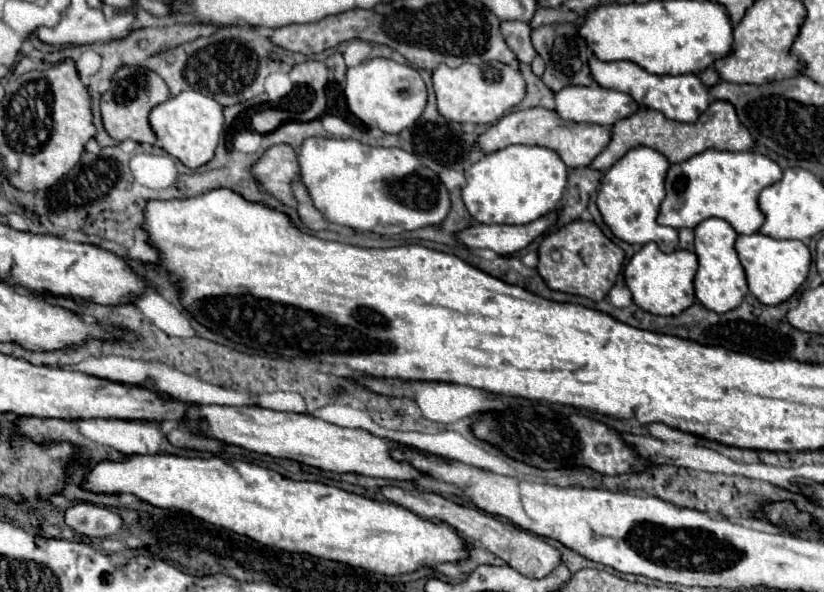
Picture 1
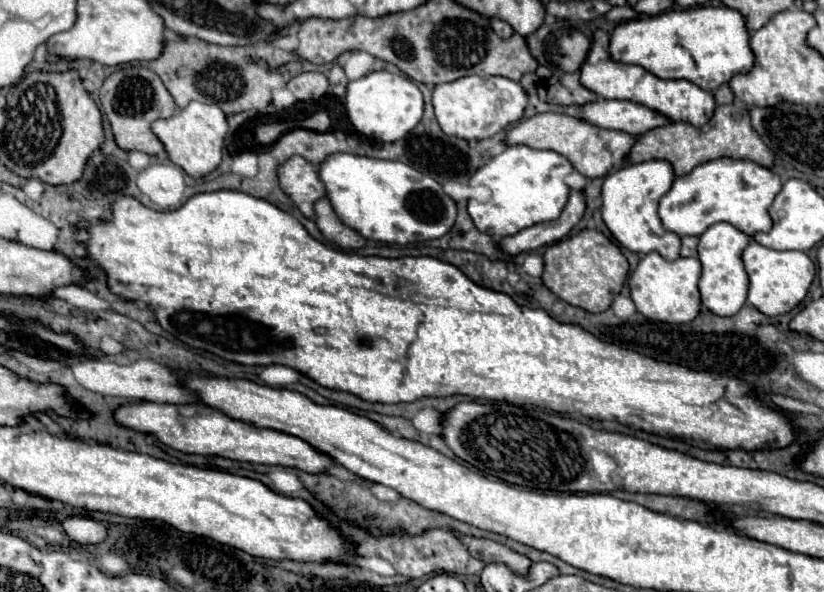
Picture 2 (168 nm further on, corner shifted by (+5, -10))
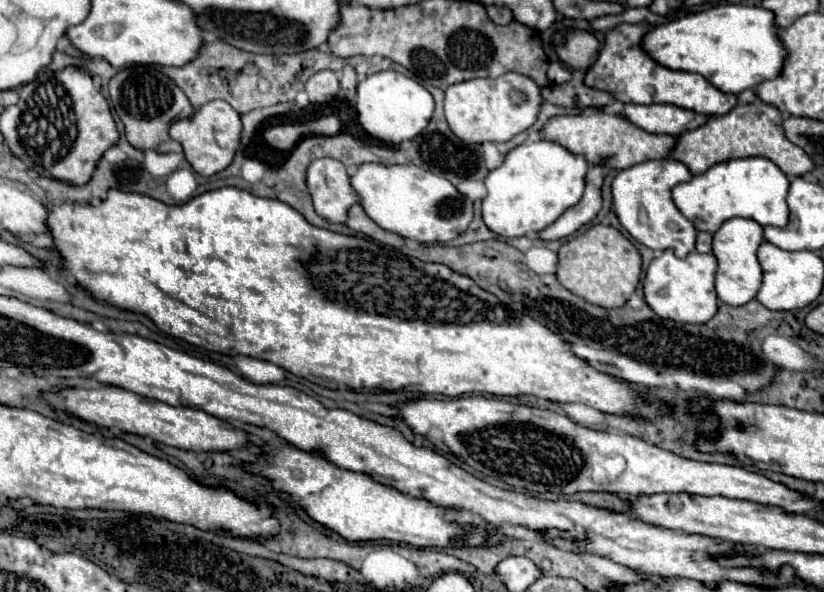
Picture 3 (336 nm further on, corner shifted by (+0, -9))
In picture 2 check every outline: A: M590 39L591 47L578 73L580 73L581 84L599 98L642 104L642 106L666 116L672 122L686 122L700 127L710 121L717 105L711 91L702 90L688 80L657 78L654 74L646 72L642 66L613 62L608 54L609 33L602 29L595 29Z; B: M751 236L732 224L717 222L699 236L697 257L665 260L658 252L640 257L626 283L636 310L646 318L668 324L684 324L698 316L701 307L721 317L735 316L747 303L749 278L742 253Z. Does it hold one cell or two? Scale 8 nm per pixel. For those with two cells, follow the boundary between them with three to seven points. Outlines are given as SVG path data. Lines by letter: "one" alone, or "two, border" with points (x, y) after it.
A: one
B: two, border (697, 257), (700, 263), (697, 290), (702, 305)

